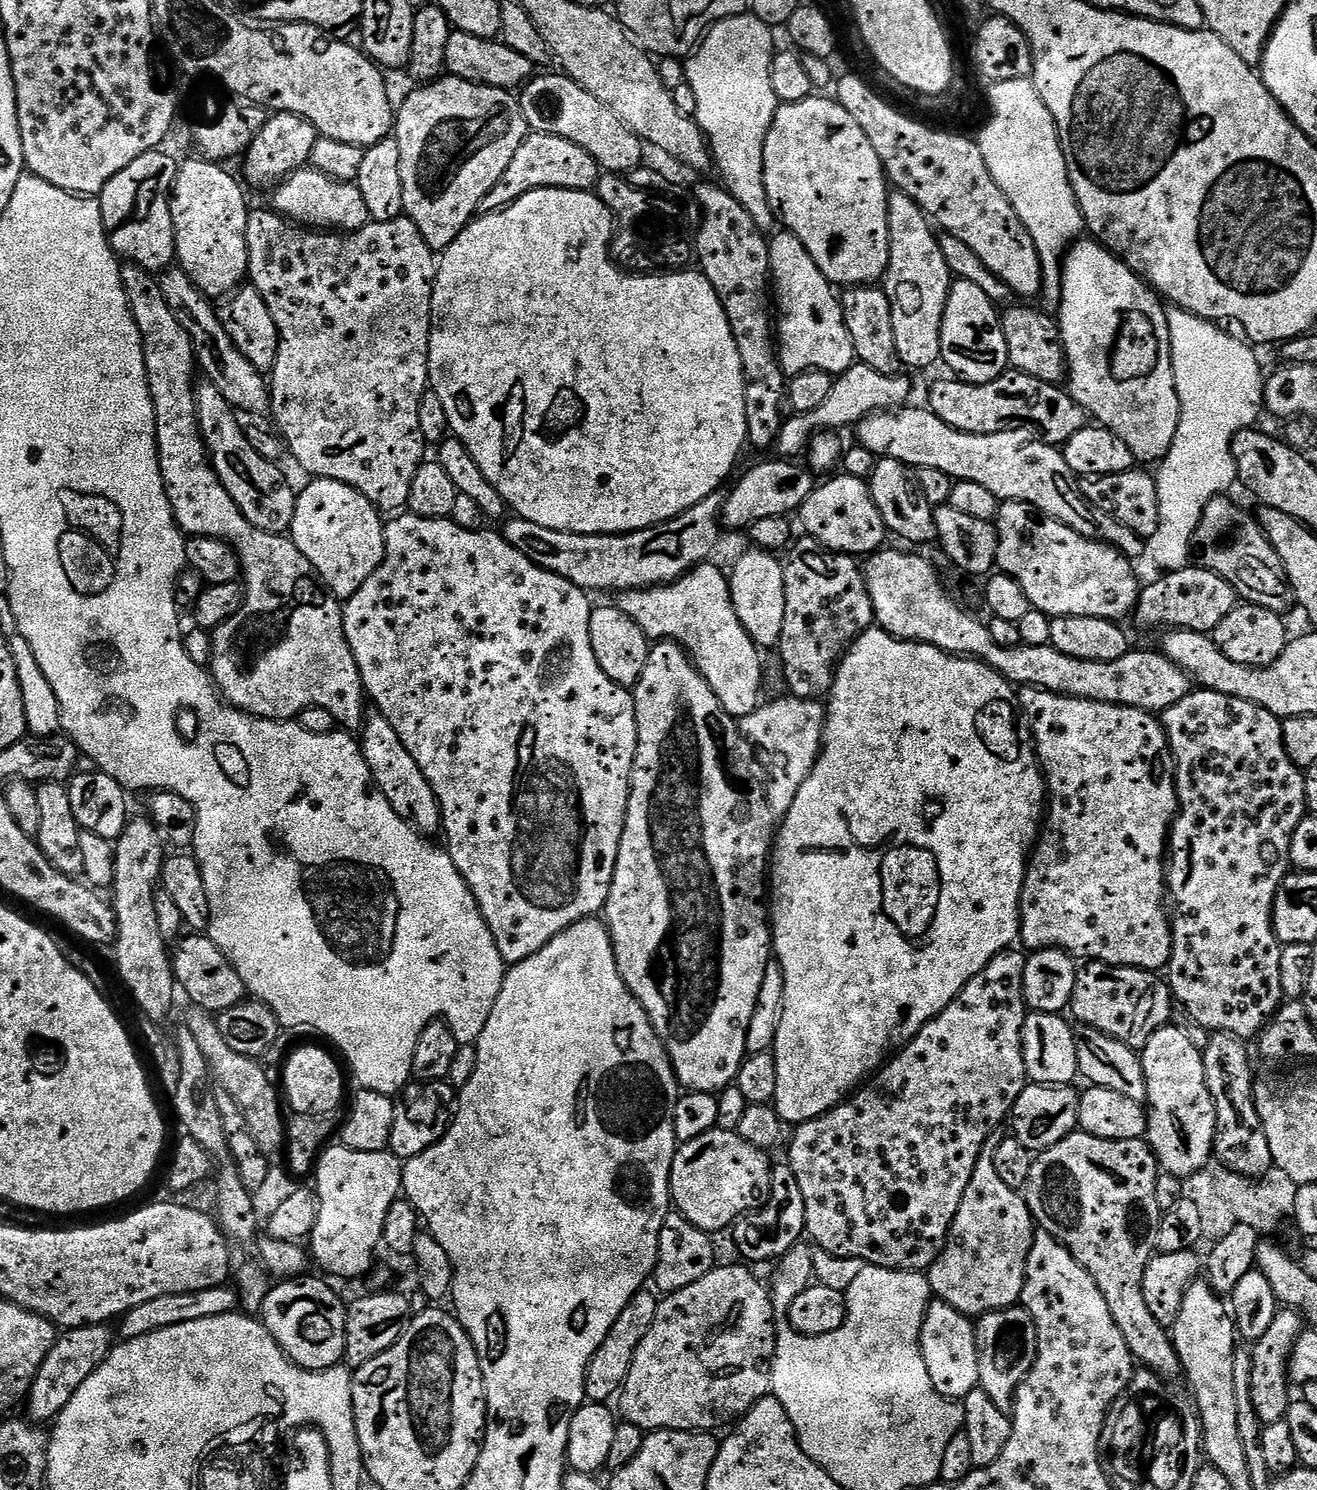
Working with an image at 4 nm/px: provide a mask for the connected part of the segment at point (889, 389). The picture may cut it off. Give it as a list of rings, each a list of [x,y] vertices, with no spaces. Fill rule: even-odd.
[[[856,362],[852,367],[837,375],[832,381],[830,395],[822,401],[818,410],[792,414],[785,419],[780,427],[780,436],[777,437],[774,448],[781,457],[796,458],[805,451],[816,433],[825,430],[843,430],[842,428],[858,424],[865,416],[873,412],[887,412],[895,410],[909,403],[908,395],[912,392],[912,384],[904,374],[887,376],[878,370],[870,370],[870,366]]]

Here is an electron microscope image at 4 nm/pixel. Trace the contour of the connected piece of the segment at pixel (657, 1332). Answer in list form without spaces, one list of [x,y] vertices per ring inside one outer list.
[[[743,1263],[717,1266],[706,1274],[706,1278],[698,1278],[691,1286],[686,1286],[677,1292],[669,1292],[660,1300],[658,1314],[654,1314],[654,1326],[642,1338],[638,1350],[634,1354],[634,1362],[630,1366],[630,1374],[626,1374],[624,1387],[618,1393],[620,1408],[618,1412],[627,1423],[647,1430],[649,1433],[661,1430],[675,1430],[677,1432],[694,1432],[697,1430],[717,1430],[723,1424],[731,1425],[739,1421],[741,1416],[747,1414],[755,1404],[772,1390],[772,1359],[776,1349],[776,1320],[774,1306],[772,1305],[772,1294],[769,1285],[764,1280],[760,1281],[754,1273]]]

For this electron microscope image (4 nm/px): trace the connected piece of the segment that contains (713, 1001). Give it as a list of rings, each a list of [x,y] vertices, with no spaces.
[[[665,640],[651,645],[646,666],[640,680],[634,685],[636,701],[636,725],[638,726],[638,746],[632,763],[632,789],[628,799],[628,813],[622,830],[622,842],[618,846],[618,862],[610,886],[608,902],[602,909],[608,932],[612,935],[612,945],[616,955],[616,965],[626,982],[628,989],[638,998],[646,1010],[654,1030],[664,1041],[664,1048],[672,1063],[672,1069],[681,1089],[689,1092],[711,1092],[719,1094],[722,1089],[735,1081],[748,1051],[748,1030],[750,1018],[760,1004],[758,990],[762,990],[762,978],[766,966],[773,959],[772,925],[770,908],[766,903],[766,877],[770,872],[770,853],[774,843],[774,829],[777,817],[772,815],[768,797],[763,787],[755,788],[752,784],[743,784],[736,780],[724,752],[720,748],[745,747],[746,740],[737,721],[718,702],[718,694],[710,690],[706,678],[697,670],[692,657],[674,640]]]

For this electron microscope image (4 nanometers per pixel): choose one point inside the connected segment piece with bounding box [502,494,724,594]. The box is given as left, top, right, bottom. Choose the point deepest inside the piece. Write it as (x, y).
(651, 557)

